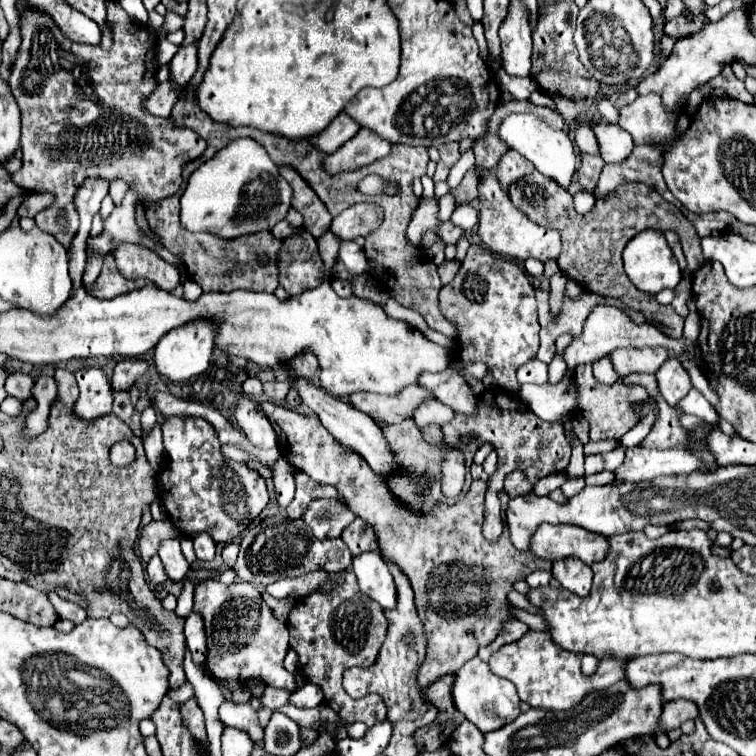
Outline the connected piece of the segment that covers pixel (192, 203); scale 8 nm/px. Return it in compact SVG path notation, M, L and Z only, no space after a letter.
M242 137L228 143L224 149L220 149L212 159L208 159L190 175L186 191L180 197L180 205L182 205L180 221L188 231L204 231L216 237L234 239L262 229L270 231L278 221L286 217L290 209L290 197L292 197L292 189L288 187L286 179L278 175L278 167L272 163L266 149L260 147L260 143L256 143L254 139Z

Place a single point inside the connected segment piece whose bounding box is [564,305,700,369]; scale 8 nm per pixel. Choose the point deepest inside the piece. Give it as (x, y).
(607, 327)

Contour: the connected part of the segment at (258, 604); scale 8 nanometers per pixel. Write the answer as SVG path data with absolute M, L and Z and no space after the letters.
M204 579L194 589L194 611L202 615L206 629L206 667L220 681L234 681L244 685L252 679L260 679L264 685L294 691L294 675L282 665L288 653L288 627L278 621L270 607L264 603L260 591L250 585L236 581L224 585L218 579Z

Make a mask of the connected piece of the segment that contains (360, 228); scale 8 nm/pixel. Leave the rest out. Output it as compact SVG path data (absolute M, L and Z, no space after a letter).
M358 203L334 217L330 231L340 239L358 239L372 233L382 223L384 213L378 205Z

